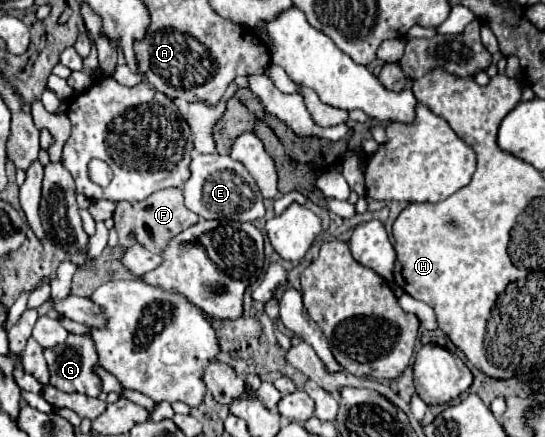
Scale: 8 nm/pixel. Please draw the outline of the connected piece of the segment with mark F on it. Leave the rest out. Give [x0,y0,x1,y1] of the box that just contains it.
[114,189,198,253]

